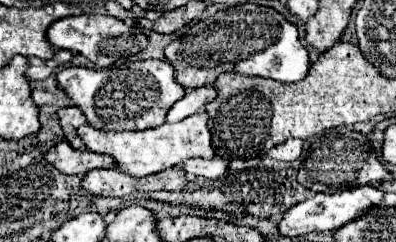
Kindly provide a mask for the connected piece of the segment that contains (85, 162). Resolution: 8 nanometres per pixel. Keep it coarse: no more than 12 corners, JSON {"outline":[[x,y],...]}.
{"outline":[[68,140],[44,156],[62,174],[116,168],[114,158],[76,150]]}

